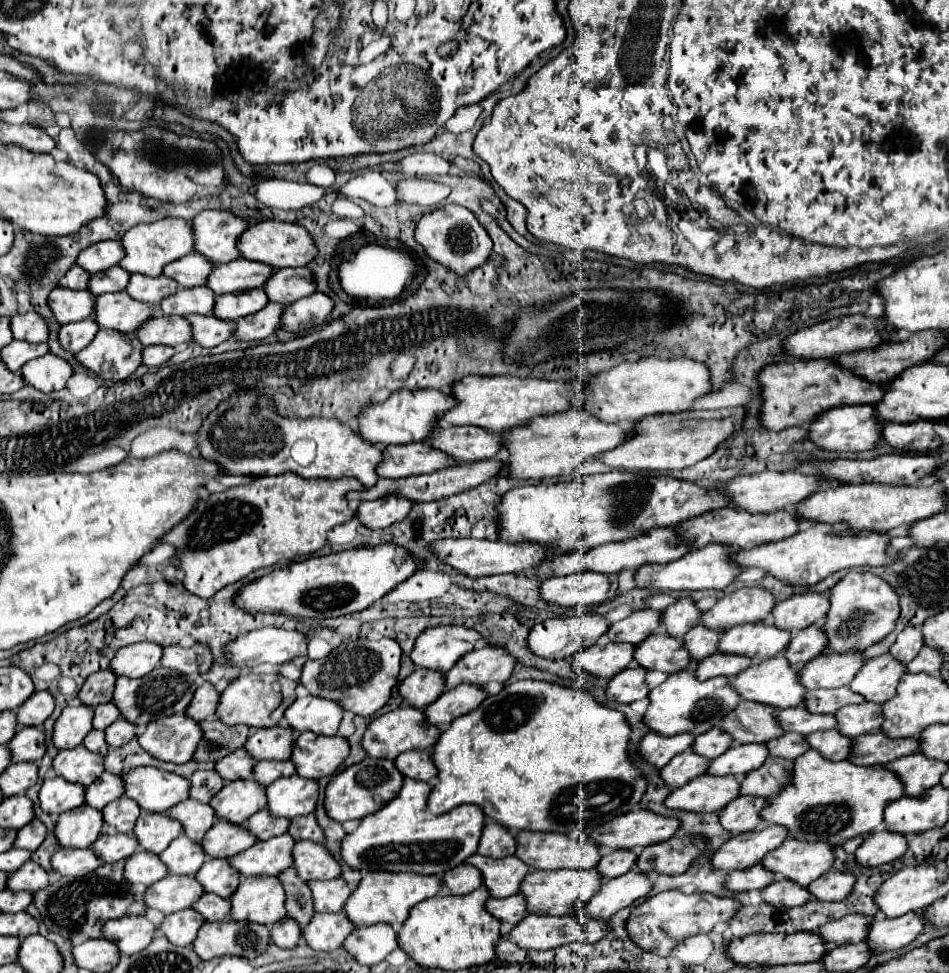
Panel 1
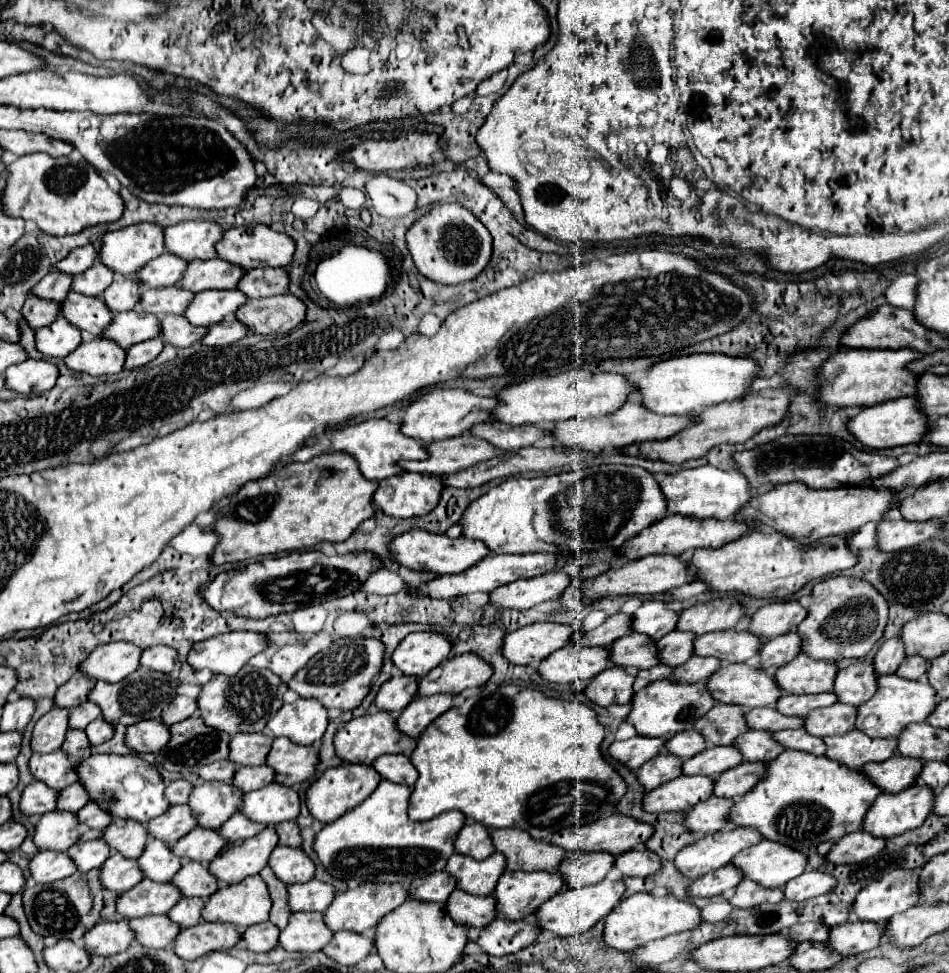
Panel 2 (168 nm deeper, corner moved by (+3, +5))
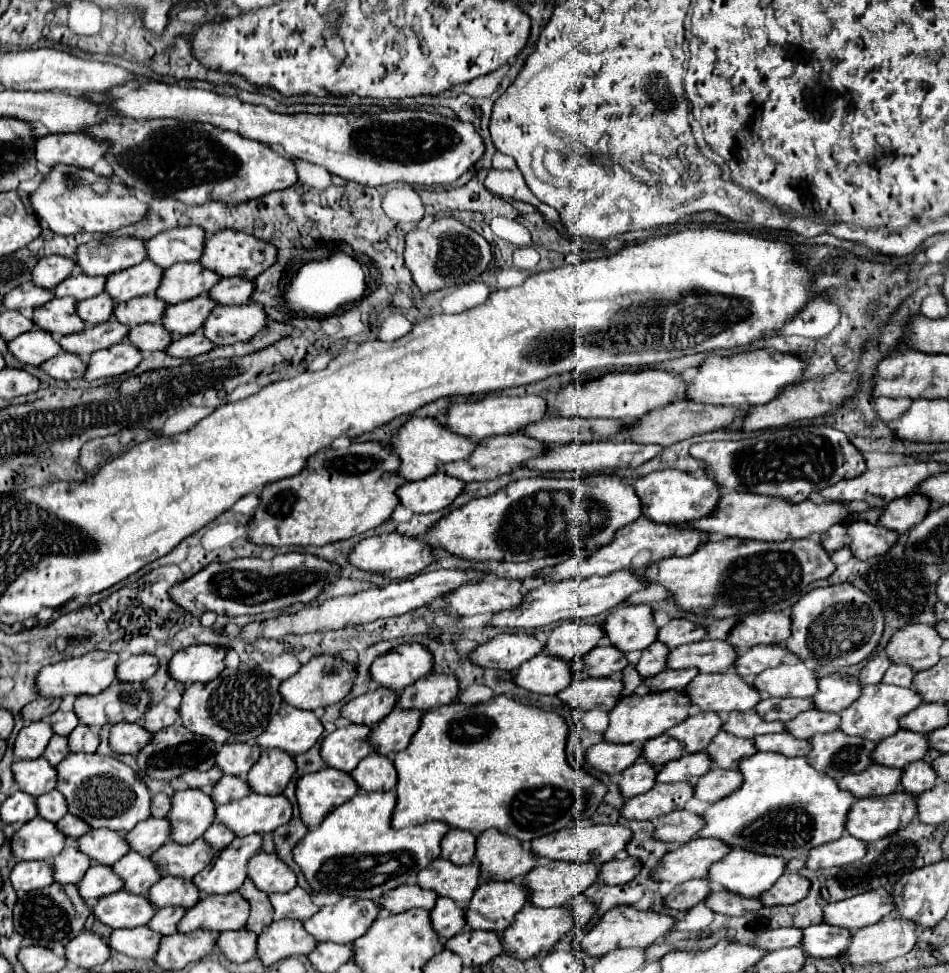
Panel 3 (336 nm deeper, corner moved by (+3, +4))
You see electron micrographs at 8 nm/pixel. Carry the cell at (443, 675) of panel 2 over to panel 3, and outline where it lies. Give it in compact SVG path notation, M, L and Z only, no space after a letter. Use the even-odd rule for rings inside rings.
M430 674L424 680L414 682L396 700L400 710L432 710L450 704L458 696L458 682L448 674Z

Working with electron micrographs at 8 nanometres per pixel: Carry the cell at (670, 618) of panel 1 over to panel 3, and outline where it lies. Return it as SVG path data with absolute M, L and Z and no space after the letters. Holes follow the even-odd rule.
M644 604L612 610L604 620L602 630L610 644L622 652L644 650L658 634L658 628L652 624L652 610Z

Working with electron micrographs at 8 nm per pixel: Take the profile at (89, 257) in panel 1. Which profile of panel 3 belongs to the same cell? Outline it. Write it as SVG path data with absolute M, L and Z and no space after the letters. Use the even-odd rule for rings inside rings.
M46 256L36 262L32 270L32 284L44 290L54 290L74 270L74 260L64 256Z

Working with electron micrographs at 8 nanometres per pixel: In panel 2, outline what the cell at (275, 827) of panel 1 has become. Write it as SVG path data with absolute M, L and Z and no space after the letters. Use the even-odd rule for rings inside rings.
M234 813L218 831L232 843L236 839L248 839L260 833L260 829L264 829L264 825L256 825L256 821L248 821L248 817L240 817L240 813Z

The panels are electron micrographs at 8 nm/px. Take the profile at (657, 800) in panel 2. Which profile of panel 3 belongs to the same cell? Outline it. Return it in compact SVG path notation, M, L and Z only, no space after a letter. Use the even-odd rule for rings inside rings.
M688 782L656 784L646 794L638 794L624 802L620 816L626 820L652 820L660 814L682 810L684 804L694 796L694 788Z

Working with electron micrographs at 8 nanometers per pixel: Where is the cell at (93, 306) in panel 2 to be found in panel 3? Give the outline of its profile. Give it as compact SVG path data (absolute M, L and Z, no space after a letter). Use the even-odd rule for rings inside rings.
M52 298L44 306L38 306L32 312L32 322L36 328L46 330L54 336L84 330L84 322L78 318L76 302L72 298Z

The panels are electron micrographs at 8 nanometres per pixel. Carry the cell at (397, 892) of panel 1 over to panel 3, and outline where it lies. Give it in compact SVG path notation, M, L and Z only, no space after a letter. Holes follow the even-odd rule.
M342 898L332 906L322 906L304 924L304 930L316 938L316 942L352 944L360 938L376 920L380 906L372 900Z

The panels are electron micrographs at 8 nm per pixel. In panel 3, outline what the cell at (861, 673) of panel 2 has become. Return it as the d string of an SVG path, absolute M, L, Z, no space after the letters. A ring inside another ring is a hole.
M830 674L818 680L818 692L812 696L812 704L822 712L840 712L858 698L860 688L856 676Z

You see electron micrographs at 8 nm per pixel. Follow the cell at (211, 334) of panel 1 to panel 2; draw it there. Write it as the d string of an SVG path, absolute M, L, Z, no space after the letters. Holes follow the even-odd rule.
M164 315L162 317L162 335L166 337L166 341L170 345L176 347L190 347L196 341L200 341L200 337L204 337L204 333L208 333L208 327L194 327L184 315Z

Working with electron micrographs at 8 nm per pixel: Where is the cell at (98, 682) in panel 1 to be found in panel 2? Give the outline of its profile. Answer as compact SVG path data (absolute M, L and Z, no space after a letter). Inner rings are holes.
M84 675L72 677L70 681L66 681L58 689L56 705L70 709L70 707L76 707L76 705L84 703L88 699L88 689L92 689L92 685L94 685L94 681L90 677L84 677Z

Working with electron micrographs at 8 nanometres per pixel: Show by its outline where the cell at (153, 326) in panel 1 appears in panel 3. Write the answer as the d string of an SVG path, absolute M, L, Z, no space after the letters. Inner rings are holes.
M110 320L110 322L96 324L92 328L84 328L82 332L76 332L76 334L60 336L56 342L60 344L60 348L64 352L76 354L80 358L88 358L96 350L122 342L126 338L126 334L128 334L128 326L124 326L116 320Z

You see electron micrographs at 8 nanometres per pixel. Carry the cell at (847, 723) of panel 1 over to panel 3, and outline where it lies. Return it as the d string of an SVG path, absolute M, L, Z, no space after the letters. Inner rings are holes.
M806 710L804 714L798 714L792 718L792 722L786 722L786 732L794 738L808 740L818 732L832 732L838 730L840 716L832 712L820 712L820 710Z

